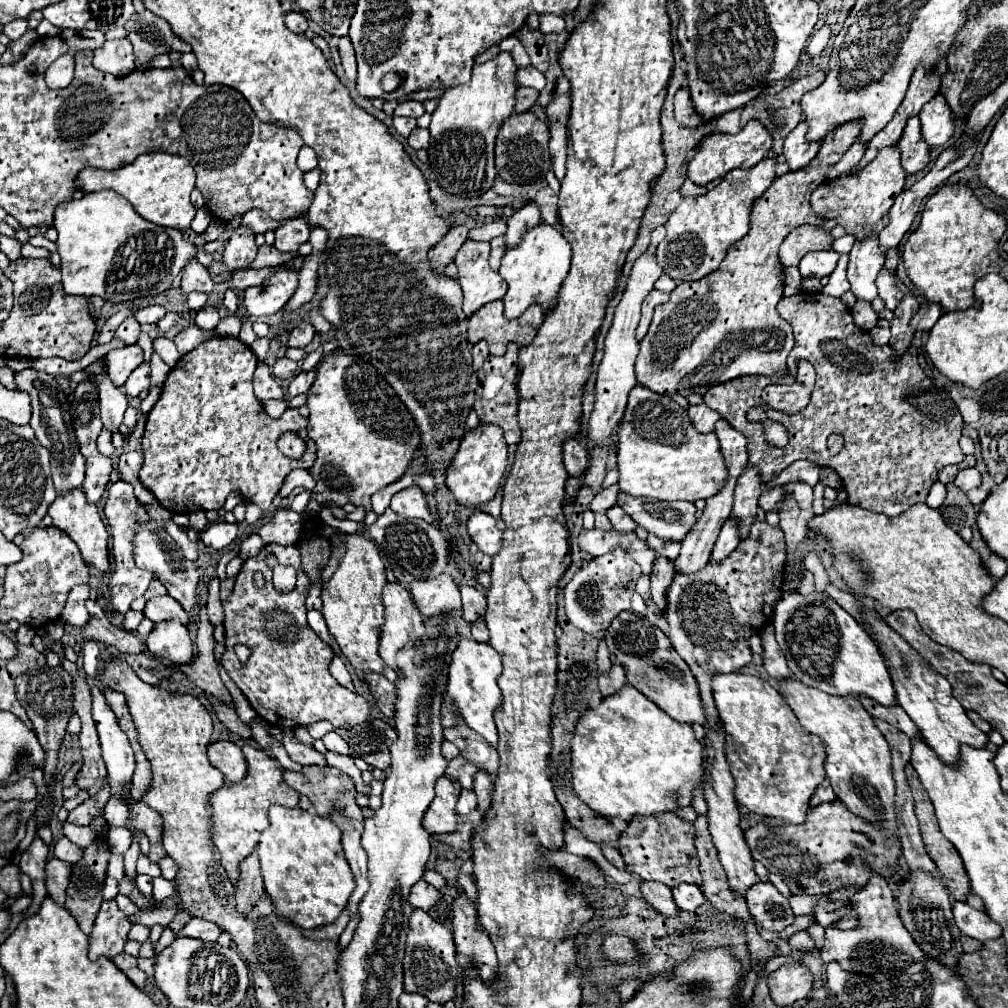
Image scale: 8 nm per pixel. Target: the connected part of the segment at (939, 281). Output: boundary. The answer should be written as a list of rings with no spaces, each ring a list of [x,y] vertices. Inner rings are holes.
[[[946,184],[928,198],[918,230],[902,246],[902,262],[912,284],[924,292],[928,302],[940,304],[944,312],[964,310],[974,306],[974,282],[996,272],[992,266],[1000,264],[999,244],[1004,232],[1004,216],[984,208],[972,188]]]

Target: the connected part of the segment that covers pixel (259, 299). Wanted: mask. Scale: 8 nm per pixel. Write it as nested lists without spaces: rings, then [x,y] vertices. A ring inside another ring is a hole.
[[[280,270],[258,288],[248,288],[242,298],[242,308],[252,318],[272,316],[280,312],[292,298],[298,286],[298,274],[292,270]]]

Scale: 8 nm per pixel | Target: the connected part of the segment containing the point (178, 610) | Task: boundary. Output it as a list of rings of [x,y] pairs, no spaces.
[[[156,596],[156,598],[150,598],[146,602],[146,608],[144,608],[144,616],[150,618],[152,622],[164,622],[164,620],[172,620],[172,618],[178,618],[180,622],[188,624],[188,614],[184,614],[184,608],[170,596]]]

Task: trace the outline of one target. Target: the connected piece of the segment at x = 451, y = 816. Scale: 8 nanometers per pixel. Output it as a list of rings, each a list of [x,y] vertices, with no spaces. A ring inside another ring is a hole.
[[[446,776],[440,778],[440,782],[436,782],[436,798],[434,798],[432,806],[426,810],[424,822],[422,822],[424,828],[432,836],[440,836],[440,834],[448,834],[448,832],[456,830],[458,794],[460,794],[458,782],[446,778]]]

